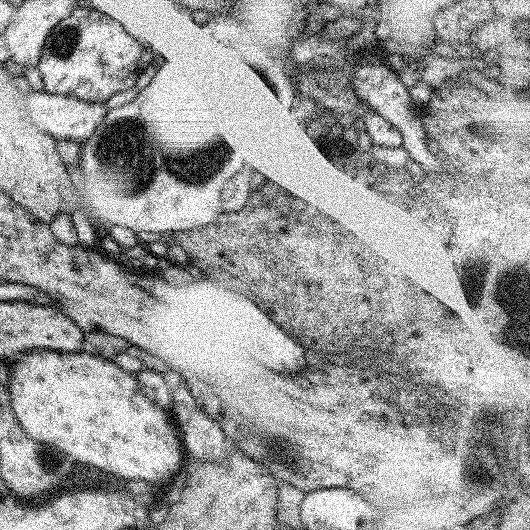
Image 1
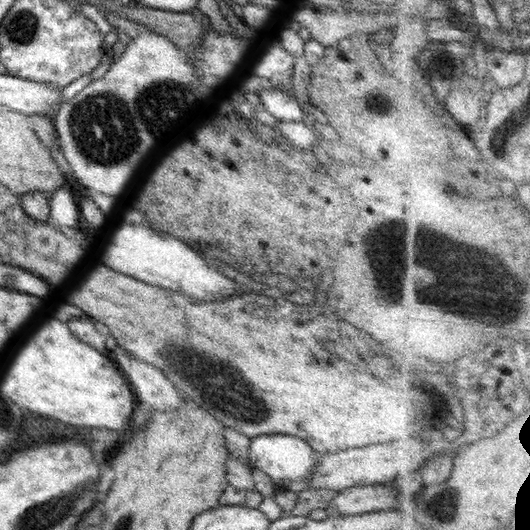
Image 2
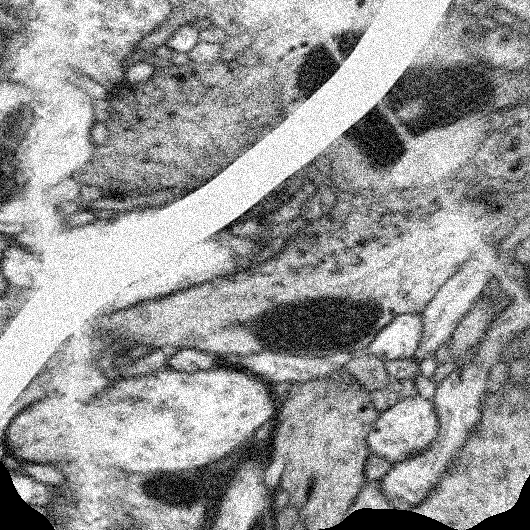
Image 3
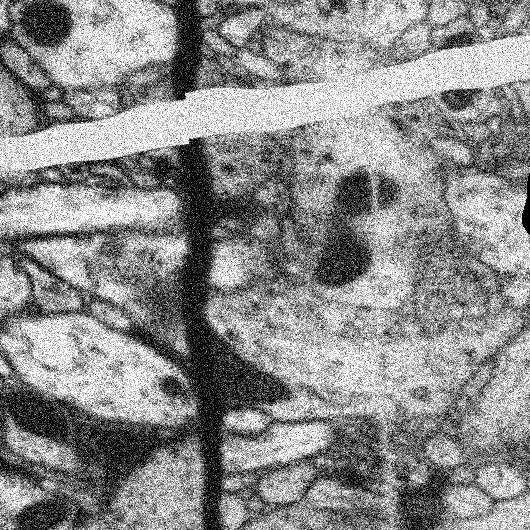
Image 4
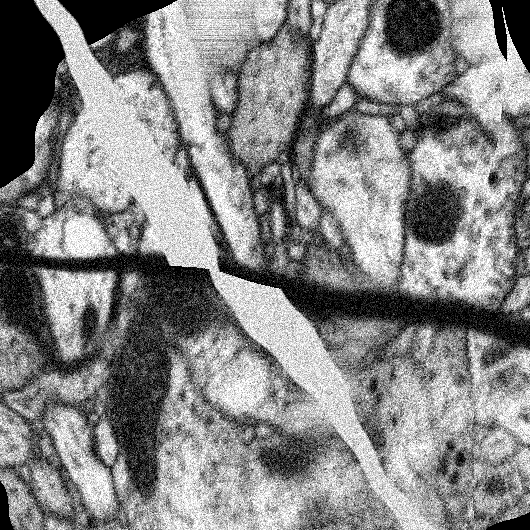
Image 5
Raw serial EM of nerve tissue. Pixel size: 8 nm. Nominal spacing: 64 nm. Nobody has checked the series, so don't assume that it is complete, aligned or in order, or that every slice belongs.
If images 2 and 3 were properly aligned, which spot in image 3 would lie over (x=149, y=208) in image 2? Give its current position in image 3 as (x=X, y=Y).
(x=133, y=191)

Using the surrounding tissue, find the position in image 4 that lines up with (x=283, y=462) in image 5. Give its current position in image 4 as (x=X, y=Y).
(x=339, y=268)

